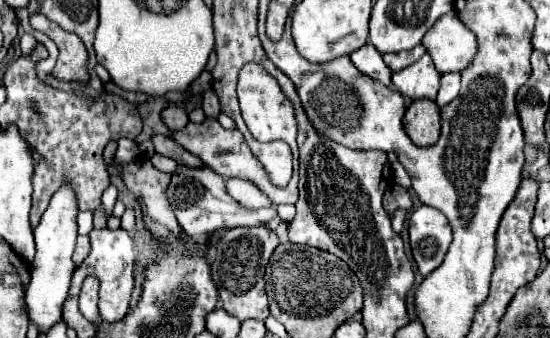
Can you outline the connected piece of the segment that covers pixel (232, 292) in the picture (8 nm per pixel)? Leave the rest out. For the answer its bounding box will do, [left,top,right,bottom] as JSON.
[212,227,278,321]

